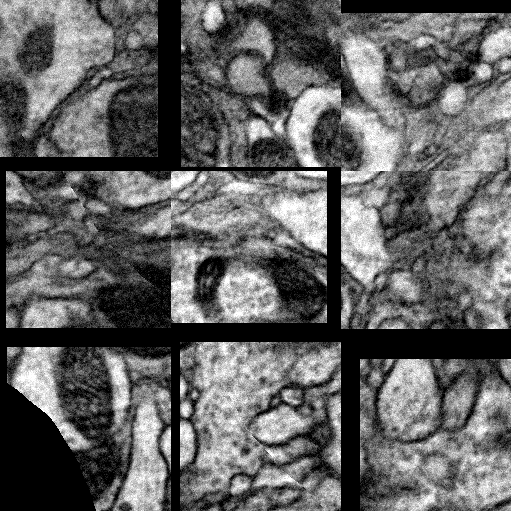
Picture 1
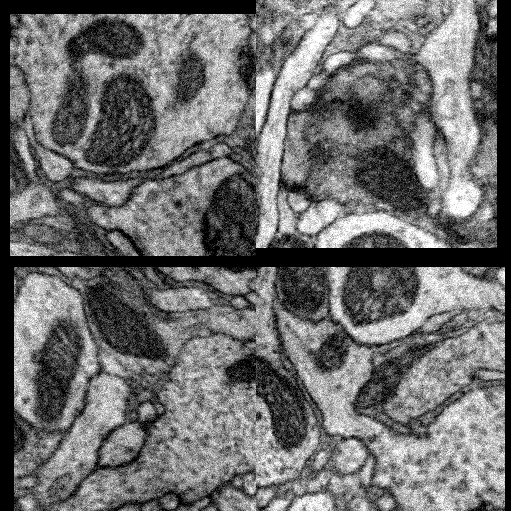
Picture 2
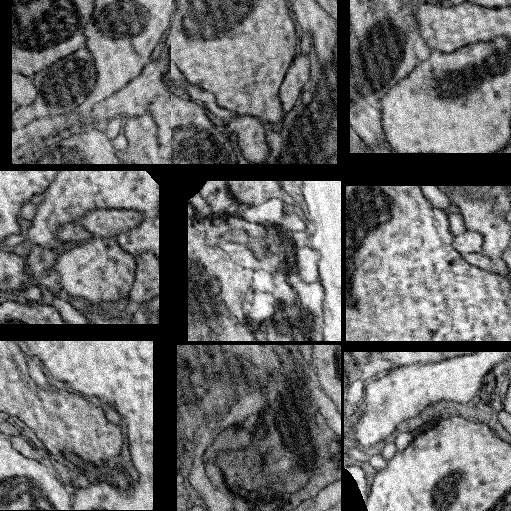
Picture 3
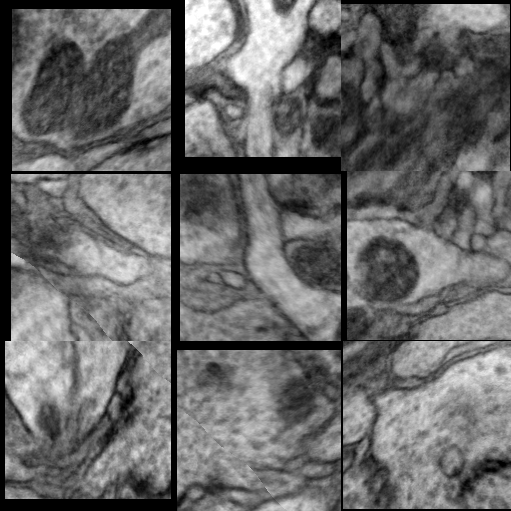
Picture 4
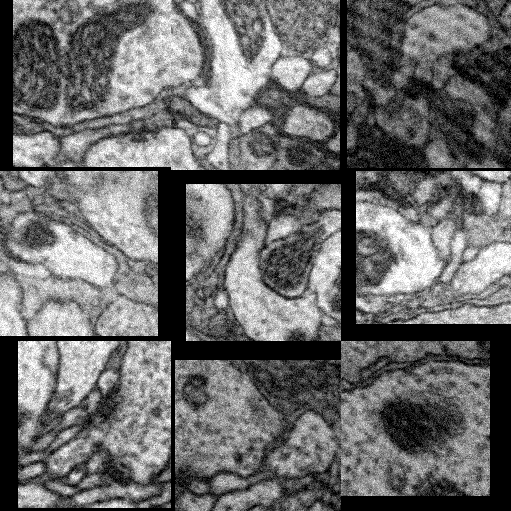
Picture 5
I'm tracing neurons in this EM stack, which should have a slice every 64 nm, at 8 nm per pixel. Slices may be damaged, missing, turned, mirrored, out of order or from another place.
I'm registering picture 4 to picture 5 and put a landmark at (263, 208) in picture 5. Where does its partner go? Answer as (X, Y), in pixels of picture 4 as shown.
(263, 201)

